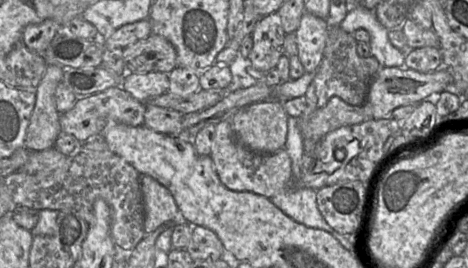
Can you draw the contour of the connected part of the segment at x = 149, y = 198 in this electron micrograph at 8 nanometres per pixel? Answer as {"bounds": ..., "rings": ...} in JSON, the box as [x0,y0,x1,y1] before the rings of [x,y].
{"bounds":[140,175,184,234],"rings":[[[141,175],[140,187],[145,207],[145,234],[174,219],[184,219],[171,192],[157,180]]]}

